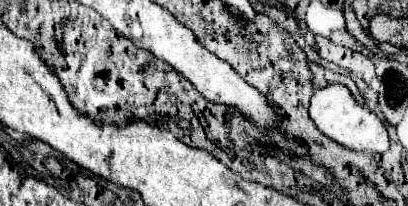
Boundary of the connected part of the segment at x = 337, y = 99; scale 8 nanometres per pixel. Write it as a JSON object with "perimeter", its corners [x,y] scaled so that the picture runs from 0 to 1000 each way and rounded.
{"perimeter":[[[819,403],[819,413],[770,432],[760,510],[755,510],[755,549],[760,549],[765,587],[775,597],[775,617],[794,655],[804,655],[809,675],[819,675],[824,694],[833,694],[853,723],[887,733],[897,752],[946,743],[956,723],[956,684],[951,684],[951,646],[946,646],[941,597],[902,519],[892,519],[892,510],[882,519],[843,413]]]}

